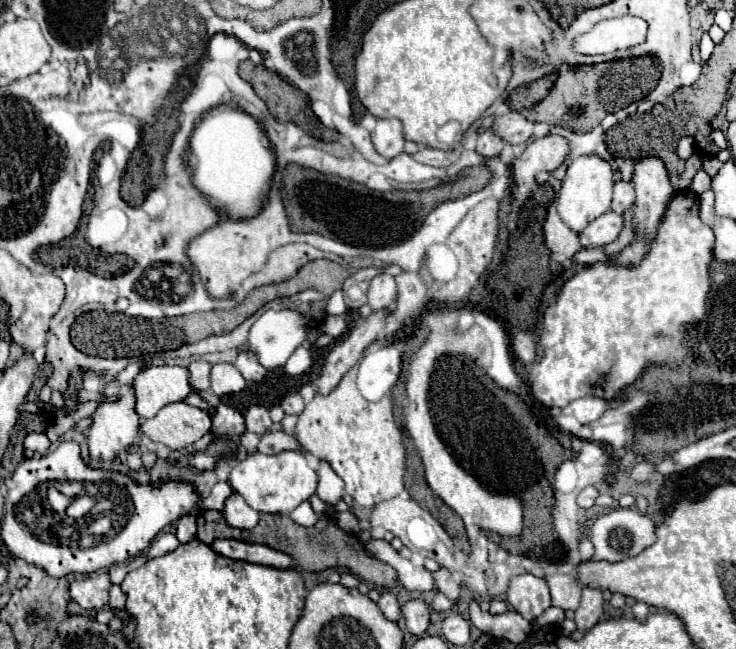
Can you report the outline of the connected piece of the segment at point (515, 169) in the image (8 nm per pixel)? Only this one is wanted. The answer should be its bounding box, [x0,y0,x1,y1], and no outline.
[512,135,568,207]

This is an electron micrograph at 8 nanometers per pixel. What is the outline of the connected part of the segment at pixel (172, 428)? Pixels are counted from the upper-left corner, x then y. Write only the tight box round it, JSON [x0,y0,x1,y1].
[142,403,212,449]

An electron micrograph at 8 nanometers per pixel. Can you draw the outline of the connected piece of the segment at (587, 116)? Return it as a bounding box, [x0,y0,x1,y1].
[524,57,660,133]

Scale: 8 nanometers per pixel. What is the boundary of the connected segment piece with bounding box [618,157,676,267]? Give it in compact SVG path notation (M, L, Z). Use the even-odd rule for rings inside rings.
M650 157L650 159L642 159L636 163L636 171L634 171L634 189L636 189L636 203L634 203L634 213L632 213L632 221L634 221L634 239L630 245L626 245L620 253L618 253L618 261L622 265L628 267L636 267L640 263L640 259L650 251L650 245L658 233L660 221L666 213L666 207L670 203L670 199L674 197L674 187L668 179L666 167L660 159Z

